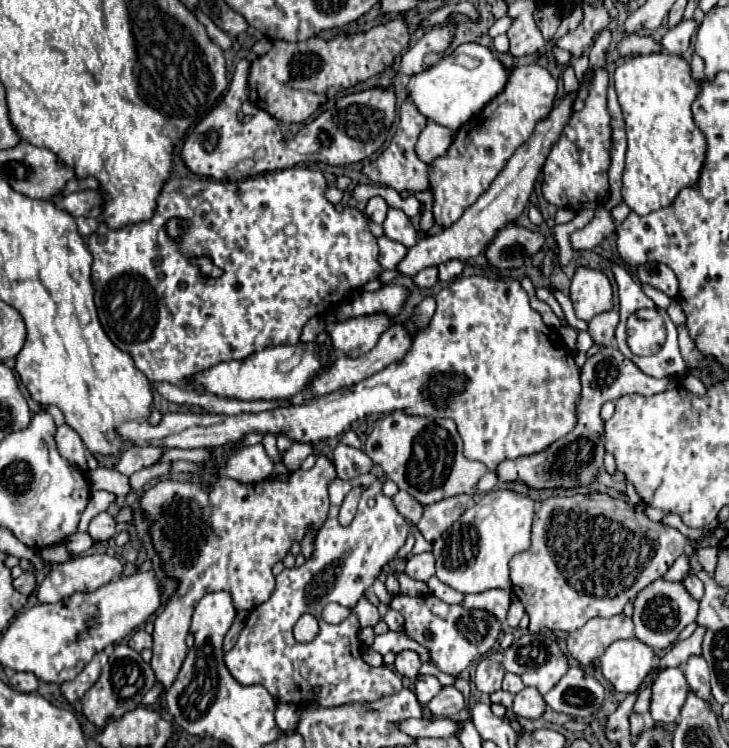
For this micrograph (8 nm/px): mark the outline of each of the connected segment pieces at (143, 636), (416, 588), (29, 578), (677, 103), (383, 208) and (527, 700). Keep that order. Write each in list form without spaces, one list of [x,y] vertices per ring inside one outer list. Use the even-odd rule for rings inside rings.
[[[138,630],[138,632],[130,638],[128,646],[130,646],[130,648],[134,648],[136,652],[142,652],[144,648],[150,648],[150,646],[152,646],[152,636],[150,636],[150,634],[146,634],[144,630]]]
[[[395,572],[397,579],[399,579],[399,591],[408,596],[428,596],[430,594],[428,586],[420,580],[412,580],[408,578],[406,573]]]
[[[24,572],[20,578],[16,578],[14,582],[12,582],[12,586],[20,592],[20,594],[24,594],[24,596],[30,596],[32,594],[32,590],[36,588],[36,580],[34,580],[34,574],[32,572]]]
[[[650,54],[650,56],[634,56],[620,64],[614,72],[616,94],[622,106],[628,150],[626,150],[626,166],[622,174],[622,198],[636,214],[650,214],[652,210],[664,208],[672,204],[672,198],[684,188],[692,186],[700,176],[700,166],[704,164],[706,142],[692,118],[692,102],[698,94],[698,84],[690,76],[690,64],[682,56],[672,54]]]
[[[374,196],[374,198],[368,200],[368,204],[366,204],[366,214],[368,214],[376,224],[382,224],[382,222],[384,222],[386,212],[388,212],[388,204],[386,204],[384,198]]]
[[[524,688],[514,696],[514,704],[510,710],[520,718],[538,720],[544,712],[544,698],[536,688]]]

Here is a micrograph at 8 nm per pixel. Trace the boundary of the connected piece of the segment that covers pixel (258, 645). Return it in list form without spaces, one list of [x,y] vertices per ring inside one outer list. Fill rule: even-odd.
[[[362,474],[362,476],[356,476],[352,480],[336,478],[330,482],[328,492],[330,492],[330,512],[328,512],[324,526],[316,534],[312,556],[306,558],[306,562],[302,566],[284,568],[276,576],[276,588],[274,588],[272,596],[264,604],[256,606],[250,612],[238,642],[234,644],[234,648],[230,652],[226,652],[226,658],[224,658],[230,674],[240,684],[244,684],[244,686],[262,684],[274,696],[276,702],[294,702],[294,704],[302,706],[304,702],[316,698],[314,688],[320,688],[320,696],[318,696],[320,706],[342,706],[342,704],[352,704],[352,702],[376,702],[384,696],[392,696],[392,694],[402,690],[402,676],[396,676],[396,672],[386,668],[386,666],[372,668],[362,660],[360,642],[358,642],[358,630],[360,630],[358,618],[354,618],[354,614],[352,614],[350,618],[342,620],[340,624],[328,624],[322,620],[322,608],[328,602],[338,602],[338,604],[348,606],[348,608],[356,606],[356,602],[364,596],[366,588],[372,586],[374,578],[382,572],[382,566],[388,564],[396,556],[398,548],[404,544],[404,540],[408,536],[408,522],[396,510],[392,498],[382,494],[382,482],[374,474]],[[362,484],[368,488],[364,490],[364,494],[360,498],[358,512],[356,512],[354,520],[348,526],[340,526],[338,524],[338,510],[340,510],[344,496],[348,494],[348,490],[352,486],[362,486]],[[370,498],[374,498],[374,506],[368,506]],[[304,612],[310,612],[312,616],[316,616],[318,624],[320,624],[320,632],[310,644],[300,644],[292,636],[292,628]]]

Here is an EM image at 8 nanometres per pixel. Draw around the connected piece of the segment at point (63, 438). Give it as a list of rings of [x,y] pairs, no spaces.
[[[62,424],[56,428],[56,444],[58,444],[58,452],[72,464],[86,466],[86,448],[82,438],[78,436],[78,432],[74,428],[70,428],[68,424]]]

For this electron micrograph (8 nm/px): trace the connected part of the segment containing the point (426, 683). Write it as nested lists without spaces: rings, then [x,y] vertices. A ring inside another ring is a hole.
[[[418,676],[416,690],[414,690],[418,702],[428,704],[440,690],[442,690],[442,684],[438,682],[438,678],[434,678],[434,676]]]

